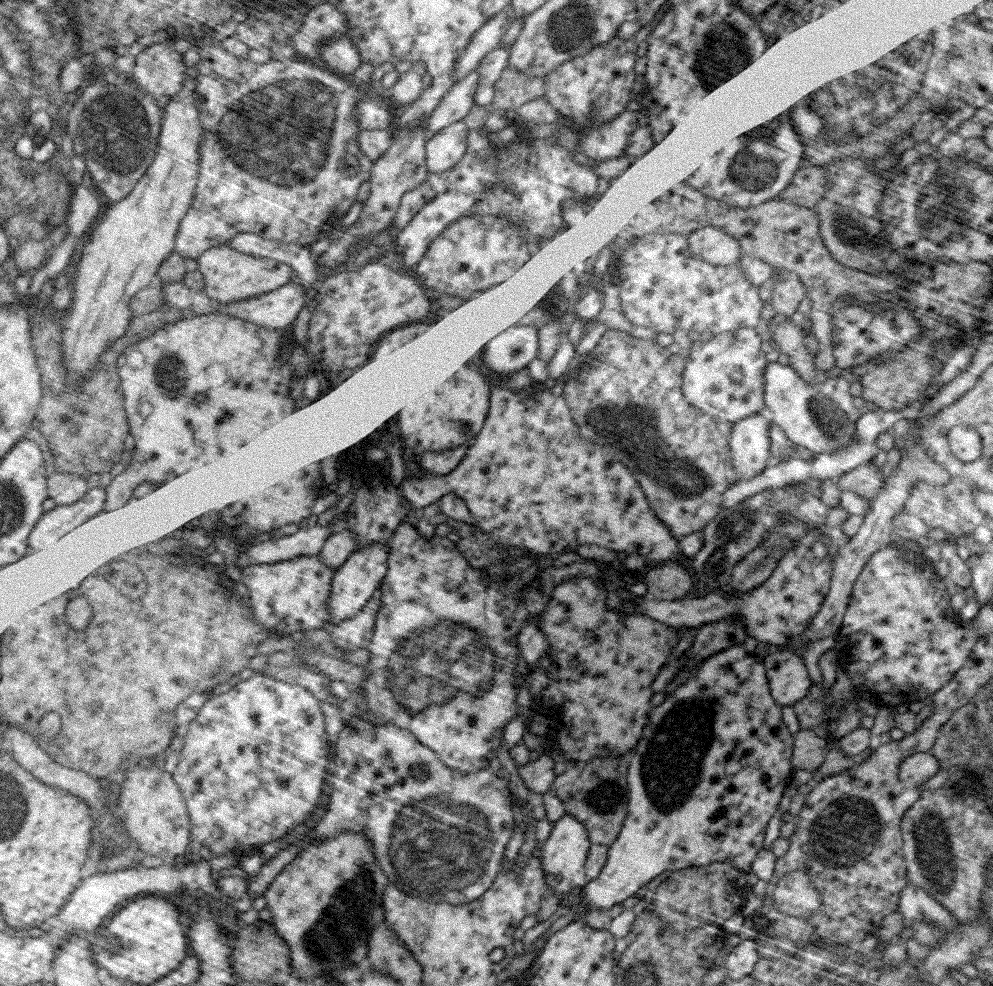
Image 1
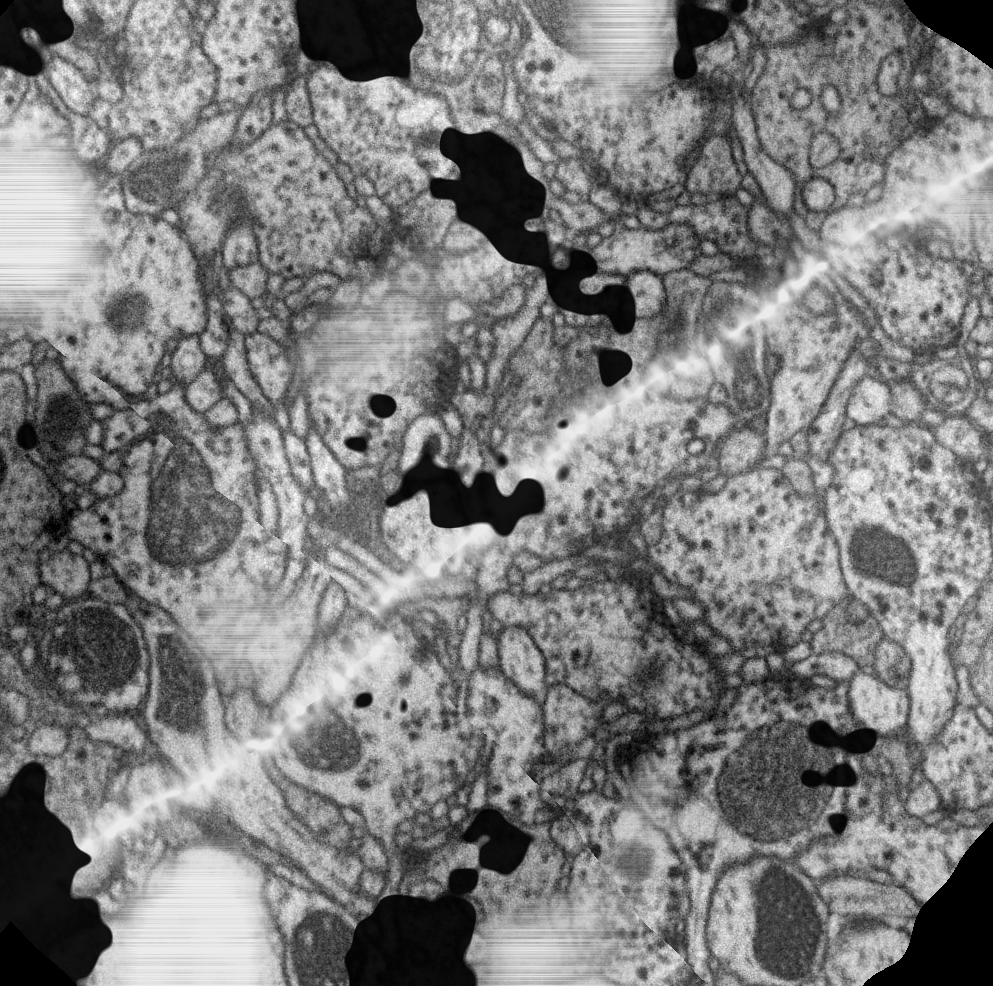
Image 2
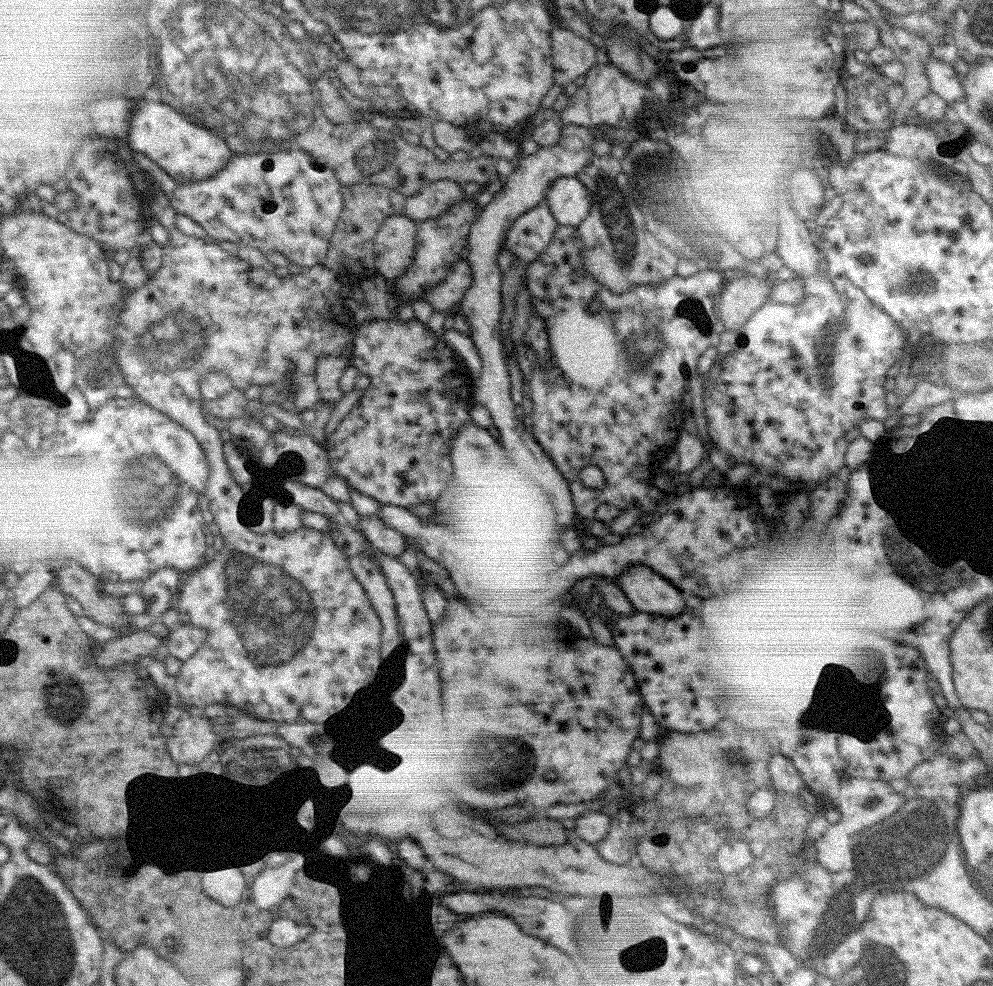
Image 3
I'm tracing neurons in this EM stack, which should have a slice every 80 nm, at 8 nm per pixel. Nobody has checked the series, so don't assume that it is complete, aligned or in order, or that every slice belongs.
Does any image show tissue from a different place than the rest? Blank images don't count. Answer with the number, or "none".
none

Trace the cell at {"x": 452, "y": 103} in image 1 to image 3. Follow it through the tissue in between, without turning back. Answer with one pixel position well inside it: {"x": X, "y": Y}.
{"x": 309, "y": 499}

